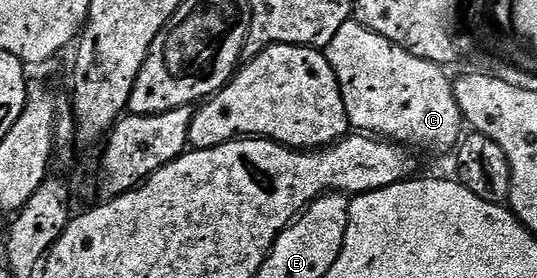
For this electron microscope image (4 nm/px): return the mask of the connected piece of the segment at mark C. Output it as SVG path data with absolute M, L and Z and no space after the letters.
M350 20L342 24L342 28L338 28L334 40L330 40L326 48L326 53L336 73L342 100L346 104L348 125L353 131L367 132L369 135L398 142L417 151L451 151L461 141L462 115L456 99L456 87L453 79L448 79L449 71L445 67L439 66L437 62L422 60L418 56L410 56L410 52L386 40L386 36L378 36L378 32L367 30L355 20Z

